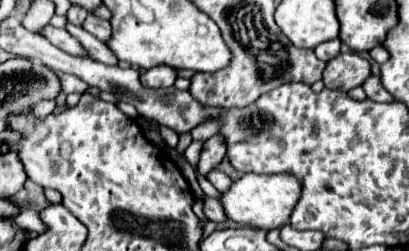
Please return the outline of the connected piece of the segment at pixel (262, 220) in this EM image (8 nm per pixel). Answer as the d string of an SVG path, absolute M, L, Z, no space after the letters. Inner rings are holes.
M245 173L241 179L233 181L227 191L221 193L219 201L223 205L223 211L229 221L239 223L239 225L249 225L255 229L277 229L283 223L289 221L289 215L299 201L301 187L299 181L293 175L255 175L255 173Z

